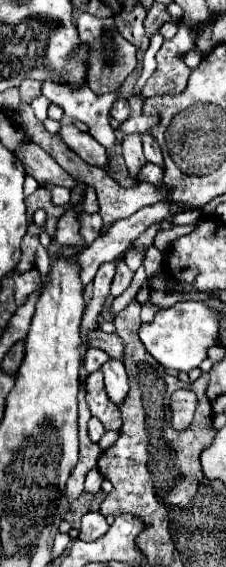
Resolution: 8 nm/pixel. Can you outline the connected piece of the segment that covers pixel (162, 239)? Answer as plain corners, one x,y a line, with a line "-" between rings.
199,220
189,225
176,226
169,230
161,230
155,238
154,246
160,251
165,250
169,248
168,246
176,239
191,233
198,224

